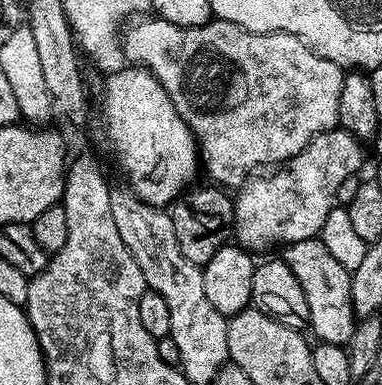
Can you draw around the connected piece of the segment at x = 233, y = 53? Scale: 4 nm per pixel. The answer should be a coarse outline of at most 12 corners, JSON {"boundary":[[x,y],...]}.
{"boundary":[[144,17],[213,184],[239,188],[338,124],[345,72],[290,33]]}

